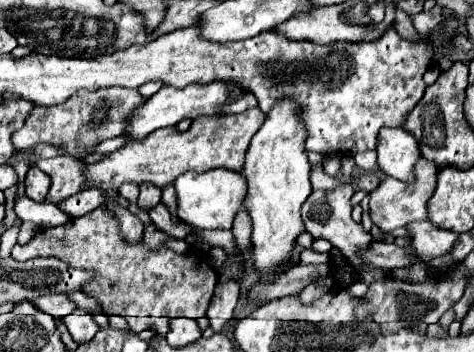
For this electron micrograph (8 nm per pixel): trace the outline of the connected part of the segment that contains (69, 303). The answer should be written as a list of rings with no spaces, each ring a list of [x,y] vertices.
[[[47,294],[47,296],[39,296],[33,300],[33,304],[45,312],[45,314],[51,314],[53,318],[65,318],[67,314],[71,314],[77,304],[65,296],[65,294]]]

